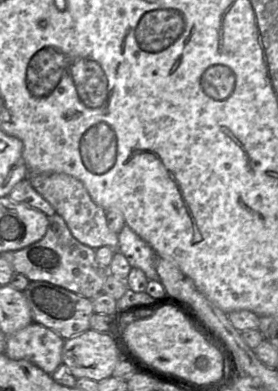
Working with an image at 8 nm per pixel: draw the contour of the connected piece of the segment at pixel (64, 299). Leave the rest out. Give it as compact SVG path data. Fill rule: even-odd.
M30 281L23 293L33 321L53 330L63 339L77 336L90 329L90 318L94 313L91 299L45 281Z

